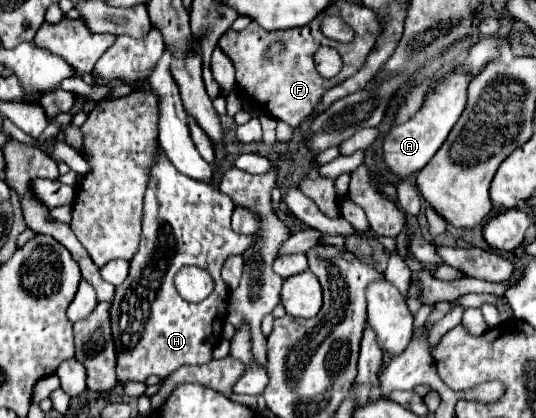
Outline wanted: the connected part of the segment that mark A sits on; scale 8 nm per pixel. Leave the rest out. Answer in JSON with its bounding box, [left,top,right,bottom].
[384,74,468,178]

